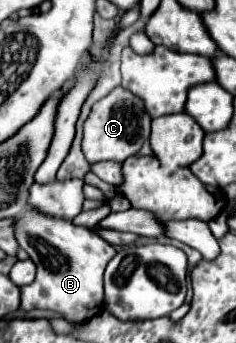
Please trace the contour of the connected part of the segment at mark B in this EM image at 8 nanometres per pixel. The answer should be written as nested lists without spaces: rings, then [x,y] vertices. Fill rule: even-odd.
[[[28,209],[16,219],[16,239],[38,267],[36,279],[20,287],[22,309],[50,309],[66,321],[86,323],[104,309],[104,269],[116,255],[116,249],[86,227],[76,227],[72,221],[50,219]]]

